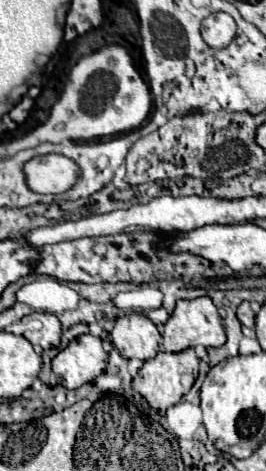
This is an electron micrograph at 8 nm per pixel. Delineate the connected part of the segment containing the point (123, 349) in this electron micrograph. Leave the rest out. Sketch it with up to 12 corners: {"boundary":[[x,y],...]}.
{"boundary":[[146,315],[116,319],[110,341],[122,357],[148,361],[160,331]]}

